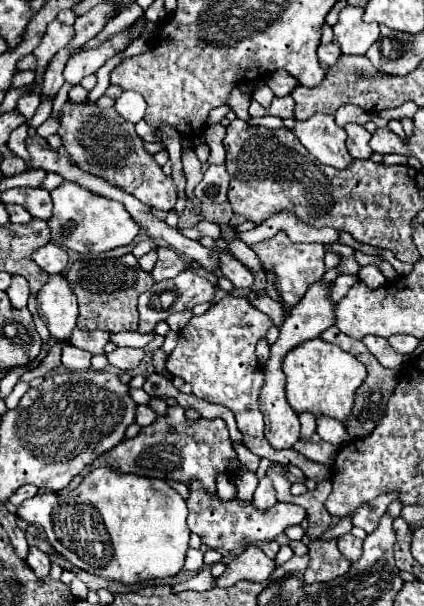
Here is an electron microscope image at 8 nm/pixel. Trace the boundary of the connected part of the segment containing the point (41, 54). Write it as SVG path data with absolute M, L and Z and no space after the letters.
M50 22L48 24L48 30L42 38L42 42L38 44L38 48L34 50L34 56L38 58L38 70L36 70L36 76L38 76L38 84L42 86L42 76L44 76L44 68L46 68L46 62L50 62L50 58L60 50L60 48L66 48L74 38L74 26L64 26L60 22Z

